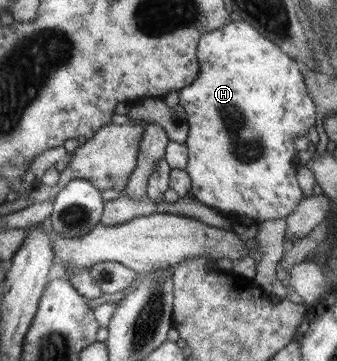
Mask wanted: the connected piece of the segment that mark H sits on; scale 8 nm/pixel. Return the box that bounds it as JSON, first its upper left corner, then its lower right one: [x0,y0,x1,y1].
[179,19,318,224]

